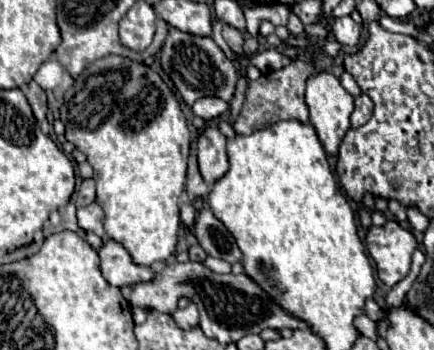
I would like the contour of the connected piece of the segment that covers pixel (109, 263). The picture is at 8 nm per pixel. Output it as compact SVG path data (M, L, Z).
M109 240L99 250L101 258L101 272L105 280L113 286L131 286L139 282L151 282L157 278L149 266L139 266L131 260L129 252L115 240Z

